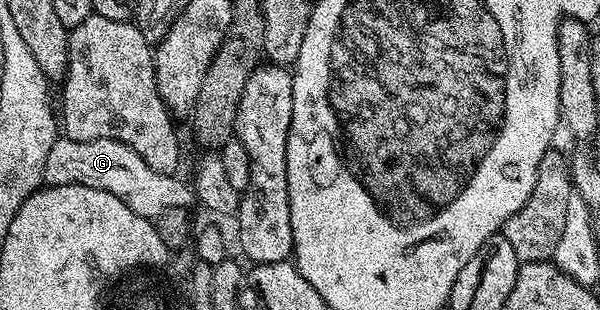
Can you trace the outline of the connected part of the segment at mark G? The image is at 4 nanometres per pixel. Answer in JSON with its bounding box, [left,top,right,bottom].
[44,137,194,221]

